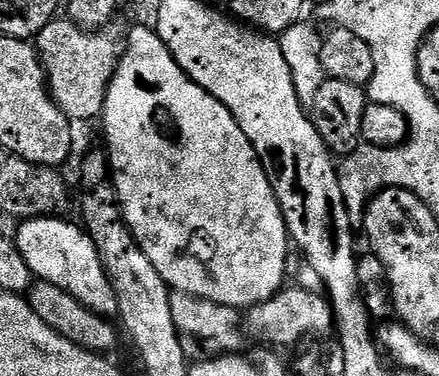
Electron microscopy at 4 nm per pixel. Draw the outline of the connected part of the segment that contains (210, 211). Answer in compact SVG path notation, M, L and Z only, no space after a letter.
M136 25L128 33L128 45L123 46L120 62L112 82L108 84L108 94L104 100L104 141L110 166L110 180L116 190L116 199L124 222L132 232L132 237L140 244L140 250L148 256L150 263L162 275L162 279L177 293L189 293L192 297L201 297L219 305L225 305L233 311L247 311L252 306L270 299L280 292L284 281L284 268L288 265L288 249L290 238L284 222L284 212L280 210L278 199L272 190L270 179L242 127L230 115L230 111L214 95L210 95L198 83L194 83L182 71L182 67L174 59L174 55L162 43L160 34L155 28Z

